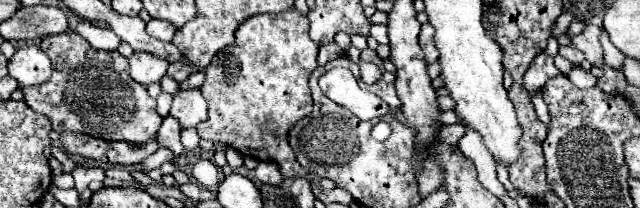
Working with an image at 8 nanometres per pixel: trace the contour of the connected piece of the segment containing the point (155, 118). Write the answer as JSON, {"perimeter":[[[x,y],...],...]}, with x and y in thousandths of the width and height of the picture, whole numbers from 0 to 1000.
{"perimeter":[[[113,144],[66,183],[63,231],[81,288],[81,375],[75,404],[66,404],[66,423],[41,423],[38,490],[50,529],[72,548],[88,635],[113,625],[206,692],[225,692],[244,654],[253,596],[253,558],[244,538],[244,481],[231,462],[228,413],[203,375],[194,269],[144,231]]]}

